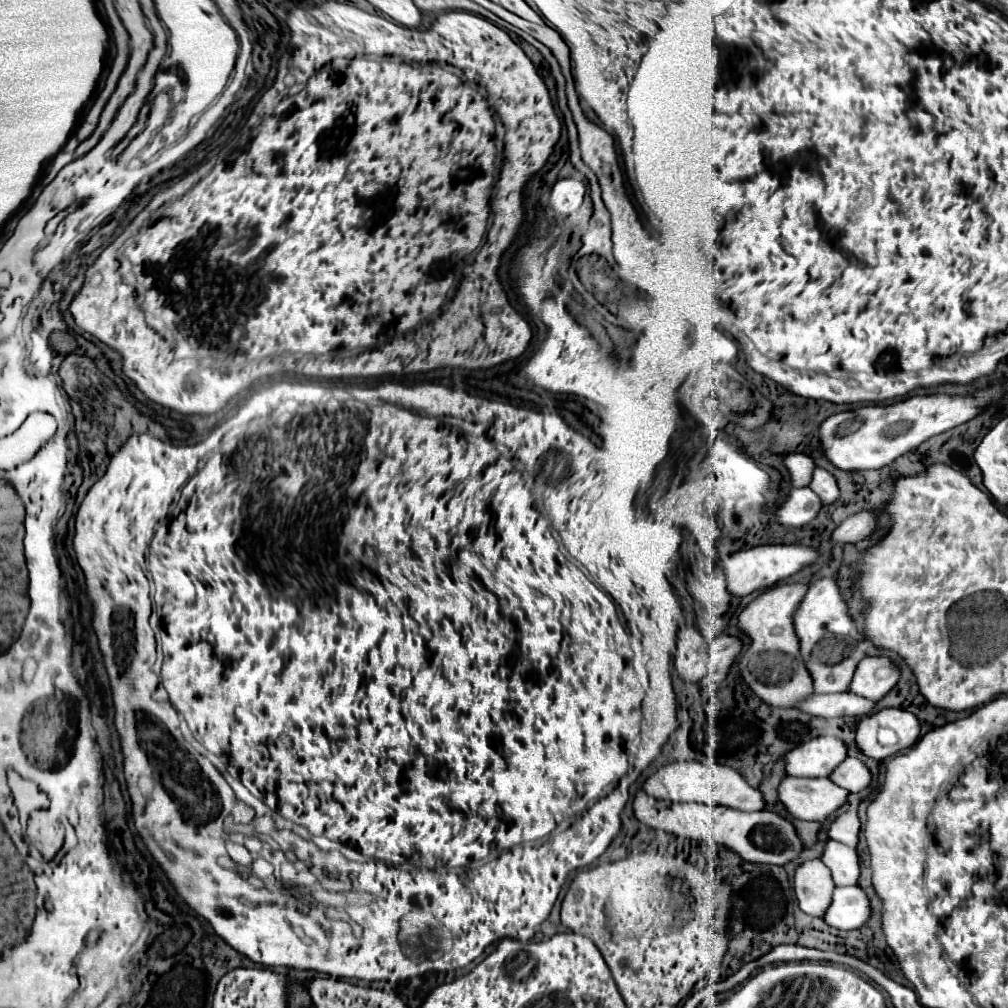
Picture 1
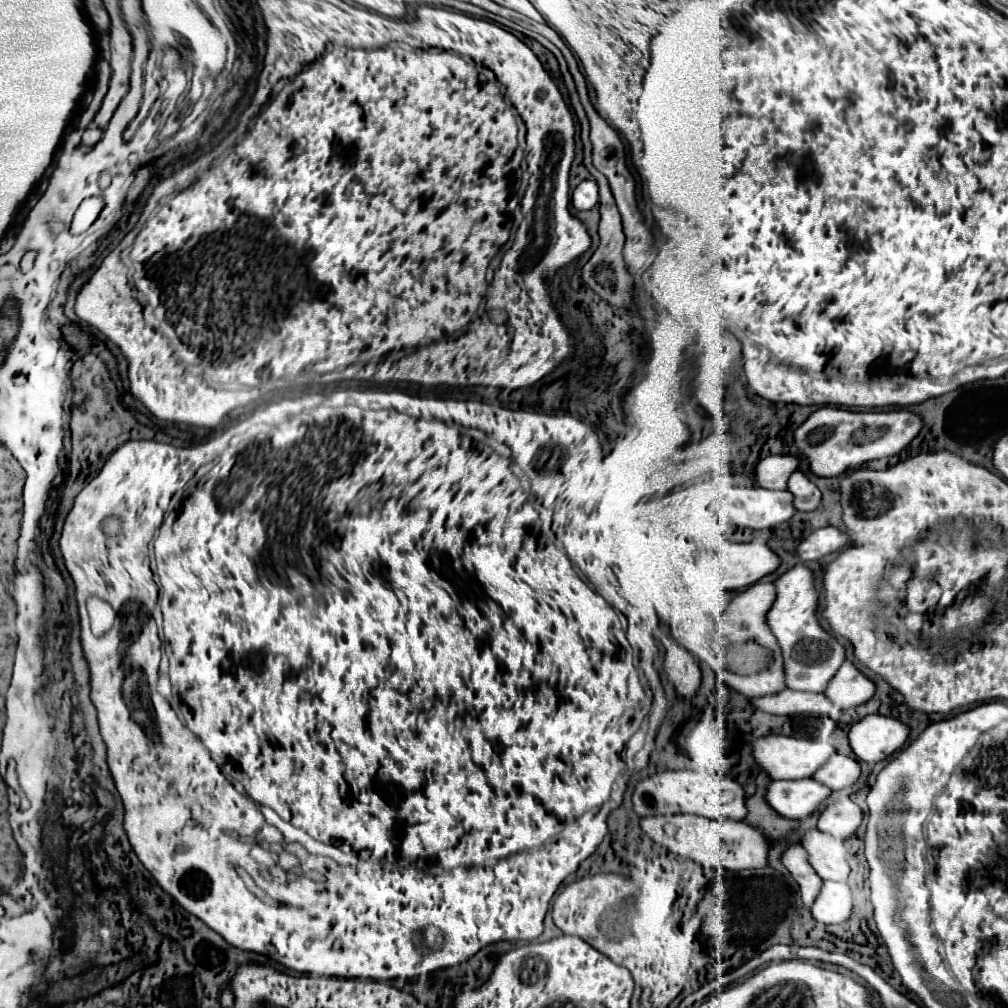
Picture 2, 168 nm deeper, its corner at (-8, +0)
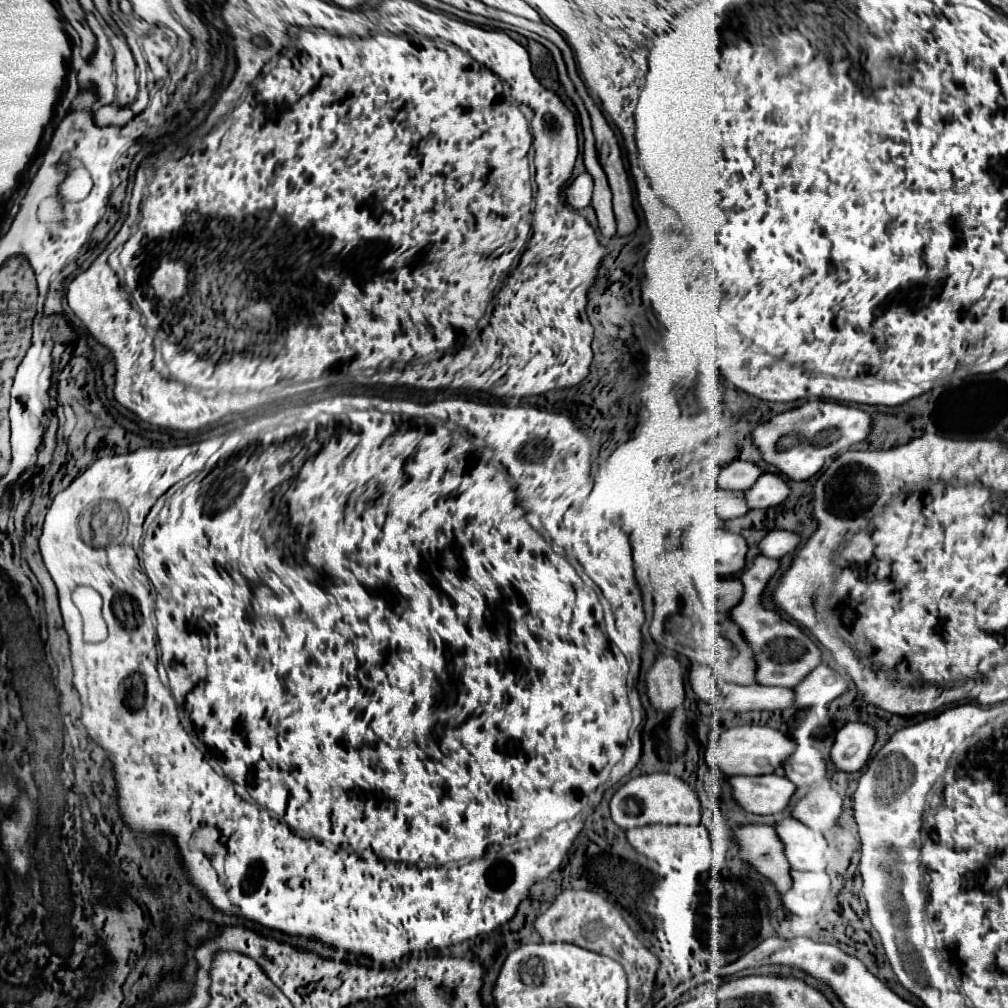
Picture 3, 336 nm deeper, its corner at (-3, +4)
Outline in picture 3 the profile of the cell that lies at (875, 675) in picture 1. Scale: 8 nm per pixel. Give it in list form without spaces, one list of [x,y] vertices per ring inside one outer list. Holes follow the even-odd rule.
[[[819,665],[797,687],[793,687],[795,693],[793,707],[803,709],[803,707],[813,707],[819,701],[829,703],[841,693],[845,693],[845,689],[847,683],[843,677],[839,677],[829,665]]]

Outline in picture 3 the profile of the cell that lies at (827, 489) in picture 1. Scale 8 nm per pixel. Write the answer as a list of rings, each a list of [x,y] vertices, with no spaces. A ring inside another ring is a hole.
[[[765,473],[741,493],[751,509],[769,509],[783,503],[789,497],[789,487],[781,475]]]

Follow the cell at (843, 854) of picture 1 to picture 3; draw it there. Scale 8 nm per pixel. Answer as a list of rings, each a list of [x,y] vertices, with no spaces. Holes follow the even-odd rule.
[[[785,817],[773,825],[779,839],[785,843],[785,855],[791,869],[823,871],[827,841],[821,833],[805,827],[793,817]]]

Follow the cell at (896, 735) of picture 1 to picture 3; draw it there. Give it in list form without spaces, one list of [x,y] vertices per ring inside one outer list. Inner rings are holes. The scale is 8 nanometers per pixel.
[[[847,723],[835,737],[829,759],[837,771],[857,773],[865,767],[871,747],[875,743],[875,729],[865,723]]]

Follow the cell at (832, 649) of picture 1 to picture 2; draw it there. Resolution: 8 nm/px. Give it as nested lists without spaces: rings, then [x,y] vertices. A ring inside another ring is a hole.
[[[798,563],[794,569],[778,577],[774,583],[778,587],[778,599],[770,609],[768,619],[770,629],[774,631],[782,647],[786,663],[786,683],[794,691],[824,693],[828,683],[844,663],[844,645],[830,631],[826,631],[820,619],[816,617],[820,599],[818,577],[808,567]]]

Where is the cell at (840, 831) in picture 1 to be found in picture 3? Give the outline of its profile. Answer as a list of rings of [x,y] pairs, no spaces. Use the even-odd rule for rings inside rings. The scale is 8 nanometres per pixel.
[[[817,787],[797,801],[793,807],[793,817],[815,831],[825,831],[837,825],[841,805],[843,799],[839,793],[835,793],[831,787]]]

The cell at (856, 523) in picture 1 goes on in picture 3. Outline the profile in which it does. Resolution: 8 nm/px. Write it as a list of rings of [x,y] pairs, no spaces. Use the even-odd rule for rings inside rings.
[[[769,531],[761,541],[759,541],[759,555],[779,559],[787,553],[793,553],[797,545],[801,543],[797,533],[791,531]]]

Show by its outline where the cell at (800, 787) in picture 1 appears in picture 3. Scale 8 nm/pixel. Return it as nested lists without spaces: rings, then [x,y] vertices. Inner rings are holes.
[[[767,773],[767,775],[733,775],[733,776],[759,776],[759,777],[729,777],[729,785],[731,785],[731,795],[733,795],[733,801],[747,813],[753,813],[753,815],[775,815],[775,813],[781,813],[793,791],[795,791],[795,785],[785,779],[785,775],[779,775],[779,773]]]

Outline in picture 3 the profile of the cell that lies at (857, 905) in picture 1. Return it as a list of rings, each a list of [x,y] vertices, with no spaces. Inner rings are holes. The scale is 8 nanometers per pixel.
[[[791,871],[793,885],[781,895],[781,903],[793,915],[809,917],[821,911],[825,897],[829,895],[829,875],[827,873],[803,873]]]

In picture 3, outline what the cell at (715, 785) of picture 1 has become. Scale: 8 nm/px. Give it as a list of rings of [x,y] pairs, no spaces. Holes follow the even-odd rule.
[[[651,773],[643,777],[635,777],[627,781],[611,799],[609,803],[611,819],[617,827],[623,831],[633,829],[633,827],[643,827],[643,825],[697,825],[701,821],[701,809],[699,809],[699,799],[693,793],[693,789],[683,783],[679,777],[669,775],[669,773]]]

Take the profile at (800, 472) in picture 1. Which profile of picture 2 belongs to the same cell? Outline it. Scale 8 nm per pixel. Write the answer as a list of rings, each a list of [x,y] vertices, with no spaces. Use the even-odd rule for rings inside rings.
[[[770,455],[758,463],[756,481],[766,489],[788,489],[788,479],[798,465],[800,459],[794,455]]]

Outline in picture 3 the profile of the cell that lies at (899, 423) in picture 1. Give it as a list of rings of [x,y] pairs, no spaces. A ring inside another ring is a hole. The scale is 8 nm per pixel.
[[[805,401],[801,407],[779,413],[767,423],[759,423],[751,431],[751,439],[761,451],[763,461],[777,467],[783,477],[789,481],[807,481],[821,471],[827,459],[833,459],[851,445],[865,441],[869,431],[871,417],[857,407],[833,401]]]

